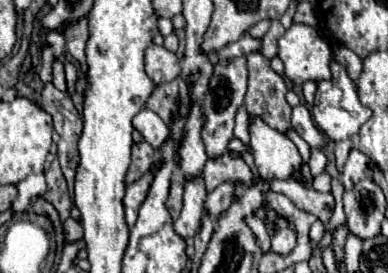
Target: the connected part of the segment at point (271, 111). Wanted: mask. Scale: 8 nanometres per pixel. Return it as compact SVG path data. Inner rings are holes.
M260 51L250 53L246 61L248 61L248 89L244 105L250 119L258 117L272 129L286 135L288 129L292 129L290 125L292 107L284 99L288 91L284 77L272 71L270 59L266 59Z

